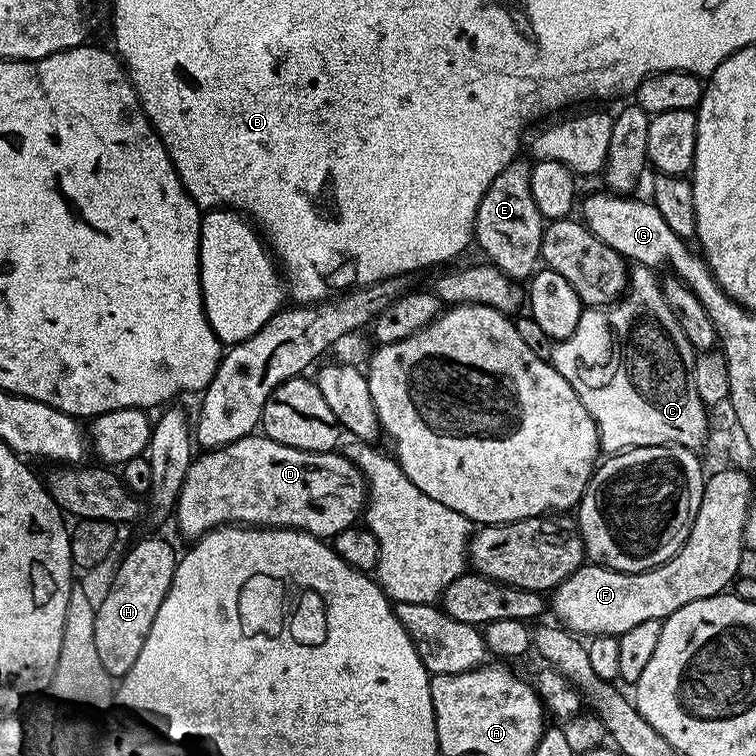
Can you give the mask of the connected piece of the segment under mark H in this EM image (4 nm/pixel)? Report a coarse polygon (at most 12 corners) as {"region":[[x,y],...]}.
{"region":[[156,536],[121,558],[96,604],[109,676],[134,666],[178,552]]}

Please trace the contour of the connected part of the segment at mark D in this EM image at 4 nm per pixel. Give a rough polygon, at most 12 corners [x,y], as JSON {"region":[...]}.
{"region":[[253,434],[201,451],[174,521],[335,538],[359,466]]}

